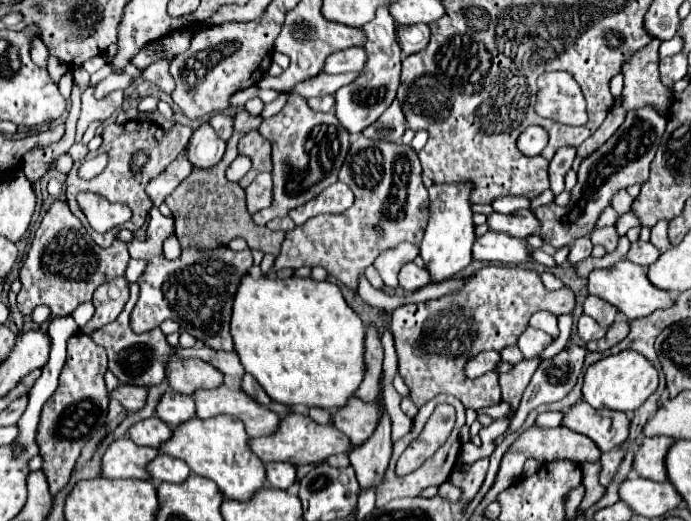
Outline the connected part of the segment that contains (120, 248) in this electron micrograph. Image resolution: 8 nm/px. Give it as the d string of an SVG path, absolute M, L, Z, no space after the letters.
M54 199L20 269L22 289L18 293L18 309L22 315L30 315L36 305L46 305L50 307L52 315L70 315L80 303L92 301L92 293L98 285L122 277L128 259L130 255L126 241L114 239L110 247L98 247L80 219L68 209L68 203Z

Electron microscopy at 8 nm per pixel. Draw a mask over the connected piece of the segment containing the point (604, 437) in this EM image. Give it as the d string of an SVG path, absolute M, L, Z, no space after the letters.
M586 401L572 405L564 413L560 425L590 437L602 453L622 445L630 429L626 413L618 413L612 409L594 409Z

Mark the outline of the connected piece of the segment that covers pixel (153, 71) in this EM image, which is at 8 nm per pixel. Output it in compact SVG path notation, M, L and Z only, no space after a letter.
M160 61L160 63L154 63L150 67L144 69L142 73L142 79L150 81L150 83L156 83L164 93L172 93L174 91L174 79L170 77L170 63L168 61Z

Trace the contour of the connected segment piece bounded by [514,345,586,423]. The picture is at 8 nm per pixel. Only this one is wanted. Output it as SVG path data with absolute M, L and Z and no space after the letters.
M570 345L564 351L560 351L556 357L546 359L538 365L530 385L524 391L522 403L518 407L518 413L514 419L520 417L520 423L524 423L526 415L536 409L538 405L546 405L552 401L560 401L568 391L574 387L582 363L584 363L586 349L580 345Z

